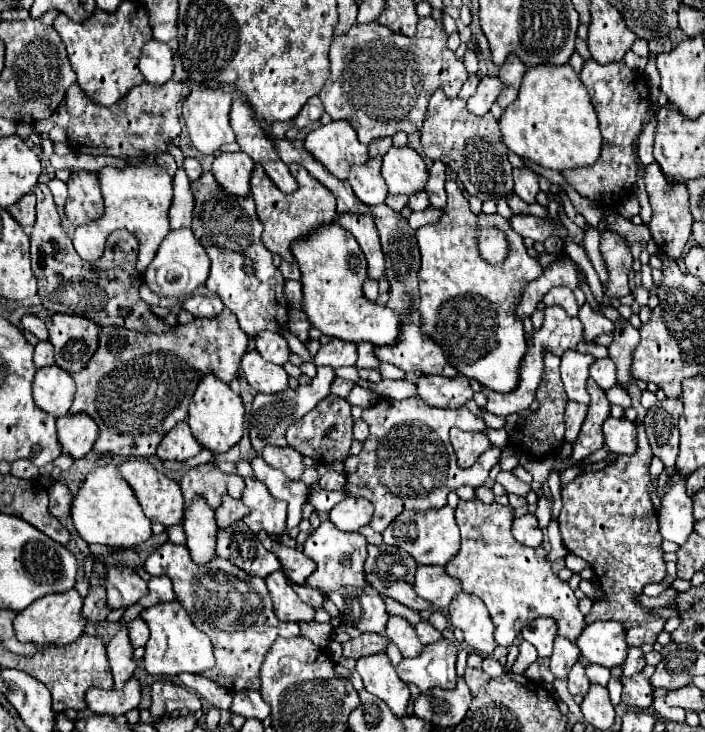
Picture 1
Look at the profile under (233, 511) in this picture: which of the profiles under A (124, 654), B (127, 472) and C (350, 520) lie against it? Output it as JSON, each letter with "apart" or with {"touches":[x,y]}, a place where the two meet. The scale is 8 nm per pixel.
{"A":"apart","B":"apart","C":"apart"}

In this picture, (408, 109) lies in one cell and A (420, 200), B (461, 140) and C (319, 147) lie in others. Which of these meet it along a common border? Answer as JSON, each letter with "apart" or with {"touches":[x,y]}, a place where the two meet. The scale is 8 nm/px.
{"A":"apart","B":{"touches":[429,99]},"C":{"touches":[353,128]}}

